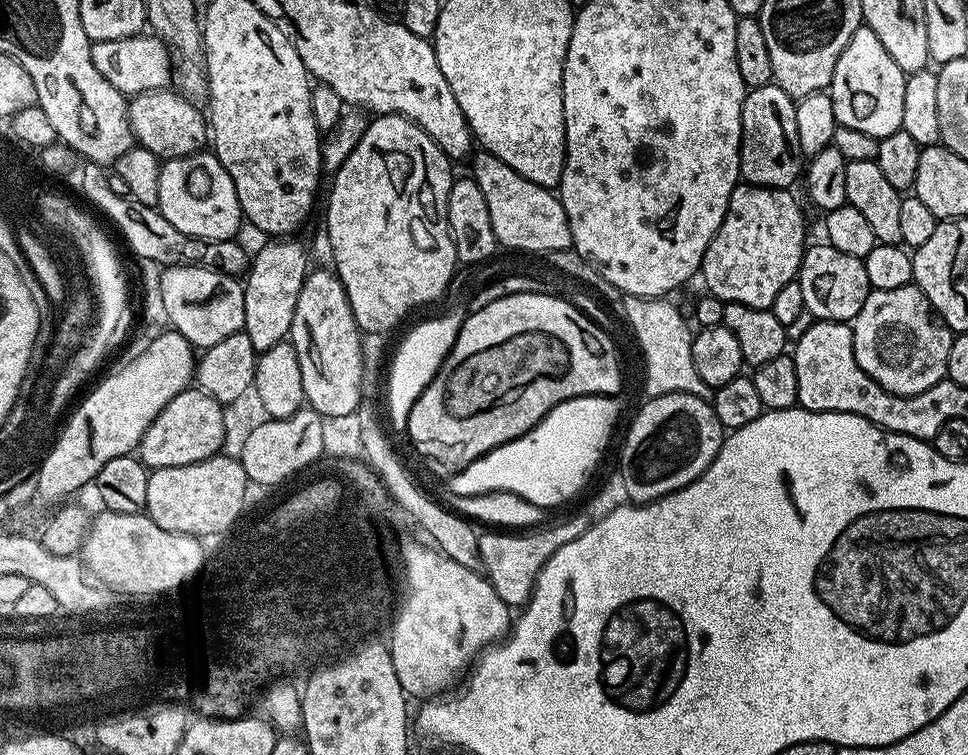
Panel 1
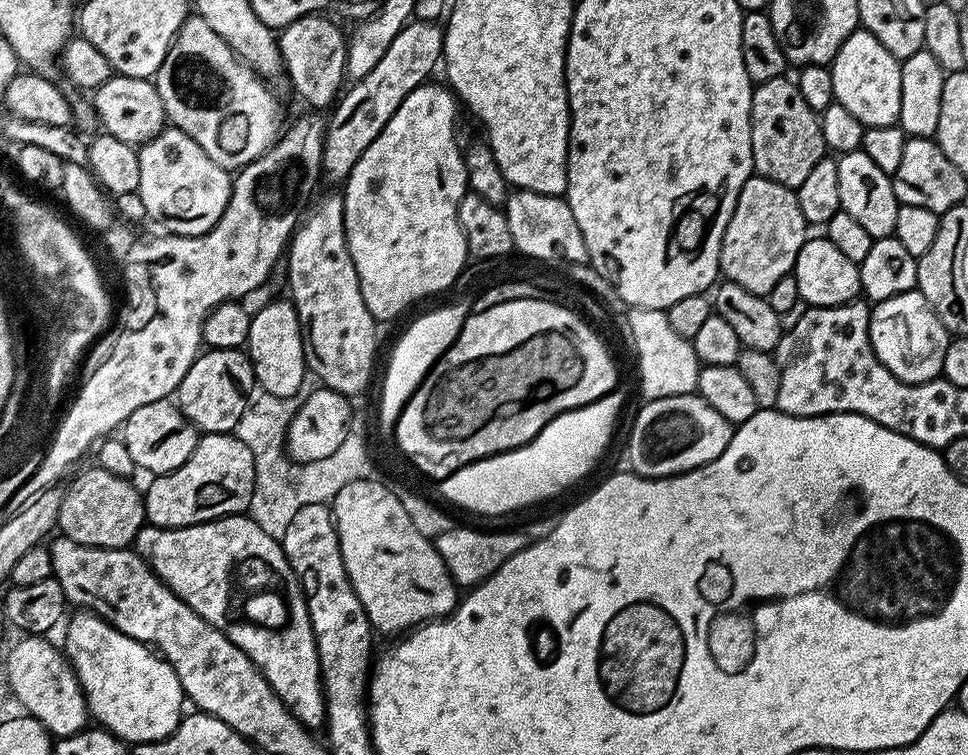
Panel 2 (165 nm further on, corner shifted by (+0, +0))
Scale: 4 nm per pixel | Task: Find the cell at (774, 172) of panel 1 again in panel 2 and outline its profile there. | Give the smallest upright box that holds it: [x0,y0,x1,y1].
[752,75,826,190]

